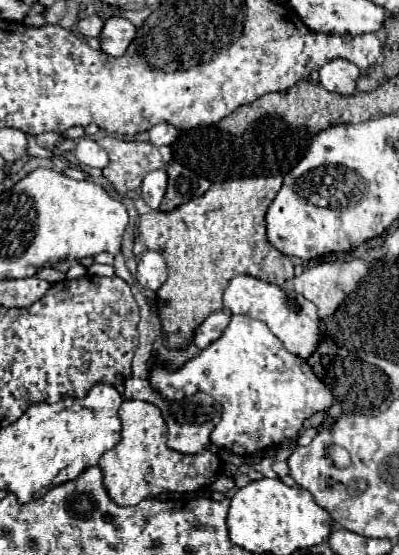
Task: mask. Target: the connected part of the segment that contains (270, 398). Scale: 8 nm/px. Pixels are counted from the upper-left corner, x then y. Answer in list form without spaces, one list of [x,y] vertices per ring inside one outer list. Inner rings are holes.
[[[233,315],[223,335],[203,349],[197,359],[177,371],[153,369],[151,385],[167,399],[183,399],[187,391],[203,391],[221,403],[223,415],[211,433],[211,443],[235,455],[253,455],[269,445],[297,437],[305,419],[333,403],[331,391],[305,359],[289,353],[263,321]]]

